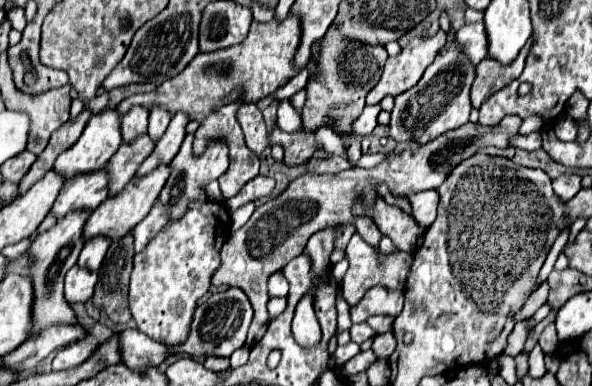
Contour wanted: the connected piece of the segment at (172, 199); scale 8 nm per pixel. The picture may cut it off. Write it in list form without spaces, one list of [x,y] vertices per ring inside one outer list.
[[[187,134],[179,154],[171,162],[173,172],[159,196],[159,202],[167,202],[167,206],[171,210],[171,220],[181,218],[191,200],[205,200],[201,186],[219,178],[228,169],[228,166],[229,152],[227,146],[223,146],[223,142],[215,142],[215,146],[207,146],[207,150],[197,156],[197,154],[193,154],[193,134]]]

